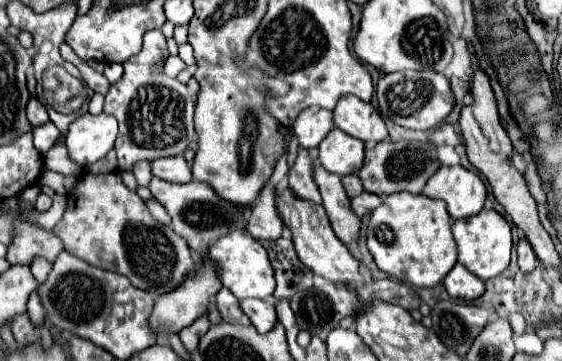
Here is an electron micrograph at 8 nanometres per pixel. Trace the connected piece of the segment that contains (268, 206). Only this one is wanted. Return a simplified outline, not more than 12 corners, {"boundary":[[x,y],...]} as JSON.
{"boundary":[[288,143],[261,188],[247,230],[257,240],[279,240],[283,222],[275,188],[289,171]]}

